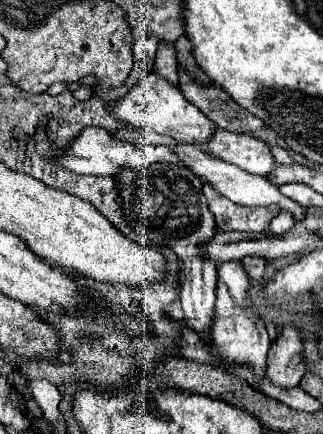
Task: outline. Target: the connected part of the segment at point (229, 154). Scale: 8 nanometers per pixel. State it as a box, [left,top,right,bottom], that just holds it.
[208,128,276,176]

